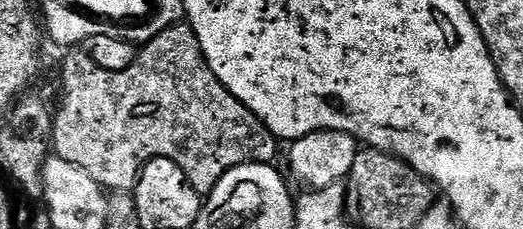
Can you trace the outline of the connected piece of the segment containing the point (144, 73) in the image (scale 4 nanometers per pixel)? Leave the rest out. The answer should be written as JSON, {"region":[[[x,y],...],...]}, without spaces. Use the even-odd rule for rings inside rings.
{"region":[[[179,22],[156,34],[141,45],[136,62],[128,70],[113,72],[96,66],[85,50],[70,52],[62,60],[62,97],[53,113],[53,155],[64,158],[84,170],[104,190],[133,193],[138,185],[138,173],[150,160],[168,158],[184,170],[188,182],[198,195],[205,198],[217,186],[220,178],[236,166],[245,164],[274,164],[277,161],[279,141],[212,74],[200,50],[200,42],[189,23]]]}

